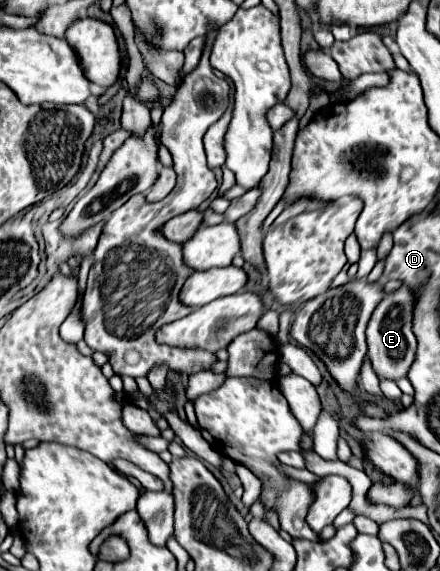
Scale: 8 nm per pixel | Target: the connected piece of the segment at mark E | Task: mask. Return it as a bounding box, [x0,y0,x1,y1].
[367,285,417,381]

